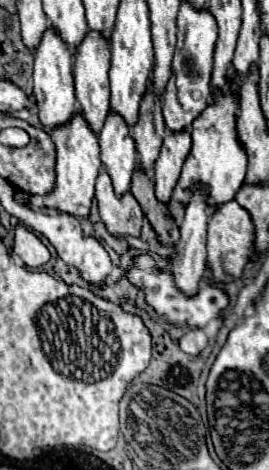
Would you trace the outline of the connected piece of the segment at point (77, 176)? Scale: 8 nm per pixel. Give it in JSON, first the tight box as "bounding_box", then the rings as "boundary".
{"bounding_box":[31,112,101,218],"boundary":[[[75,112],[69,122],[55,126],[51,132],[51,138],[57,148],[57,166],[55,166],[57,182],[55,182],[55,188],[51,194],[47,194],[43,198],[31,196],[31,206],[35,206],[35,202],[39,202],[39,206],[55,208],[55,210],[83,218],[91,210],[91,202],[93,202],[93,194],[95,194],[95,178],[101,170],[99,138],[89,128],[89,122],[81,116],[81,112]]]}

